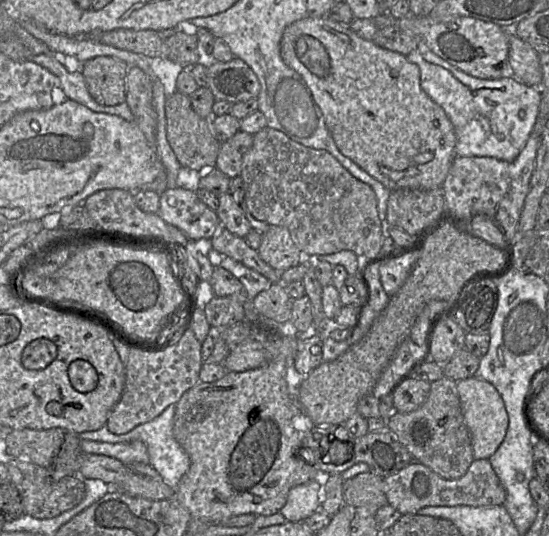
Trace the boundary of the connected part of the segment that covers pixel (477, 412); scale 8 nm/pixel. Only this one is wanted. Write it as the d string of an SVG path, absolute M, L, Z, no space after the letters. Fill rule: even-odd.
M476 376L456 382L465 424L471 435L473 457L488 459L498 449L508 428L508 414L504 401L497 389L489 382Z

